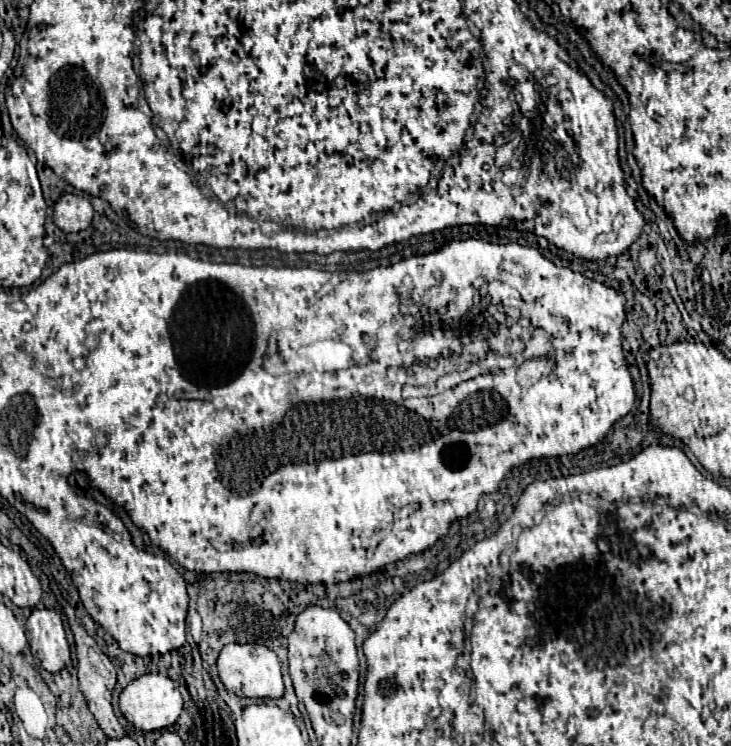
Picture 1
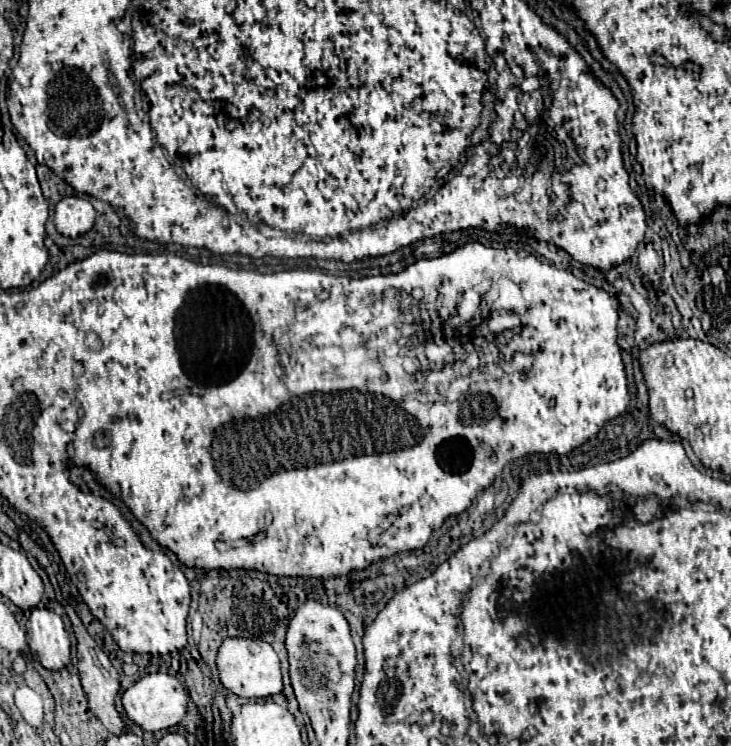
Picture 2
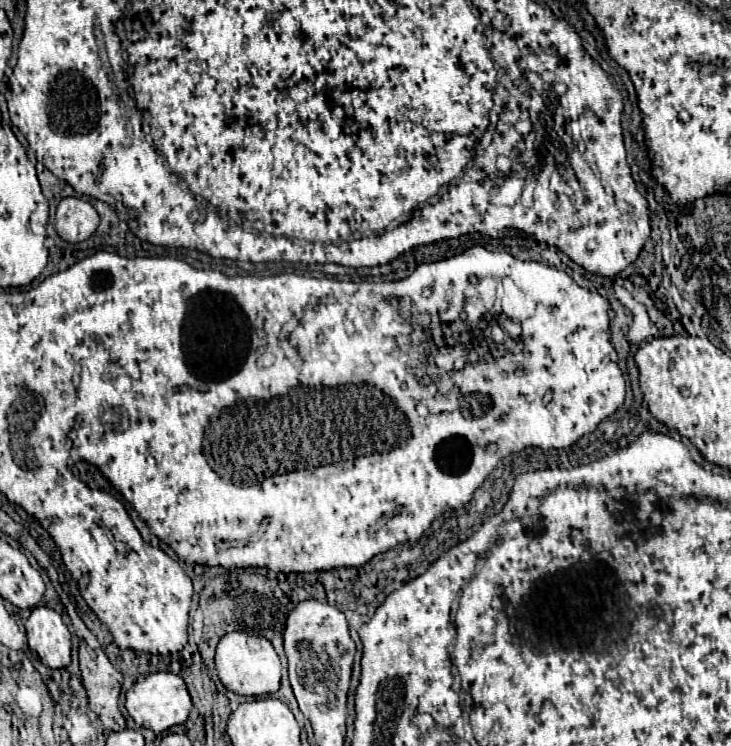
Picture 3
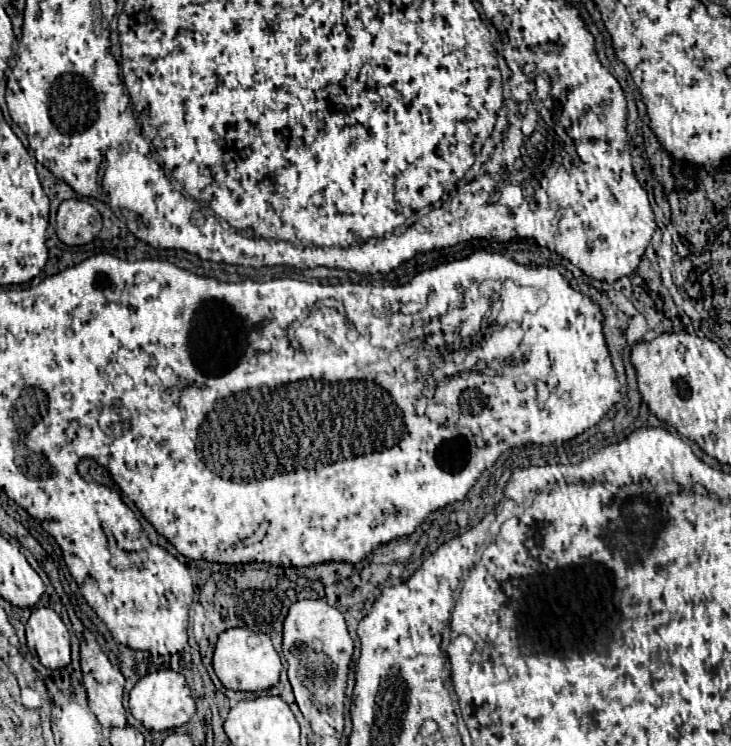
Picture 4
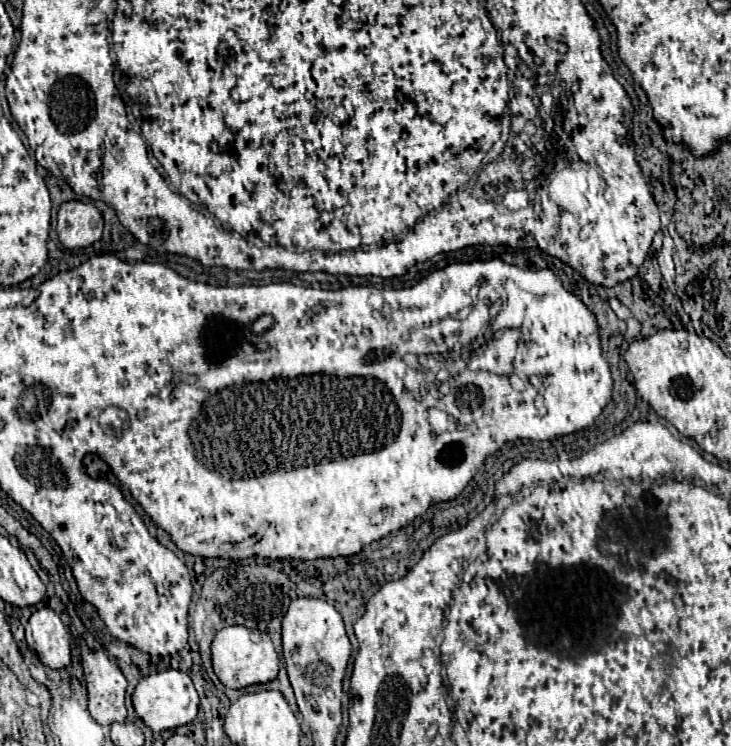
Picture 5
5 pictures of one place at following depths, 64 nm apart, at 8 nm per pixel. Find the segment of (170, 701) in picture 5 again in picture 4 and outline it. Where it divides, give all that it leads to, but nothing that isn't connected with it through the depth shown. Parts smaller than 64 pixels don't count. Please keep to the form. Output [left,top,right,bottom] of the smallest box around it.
[130,670,196,730]

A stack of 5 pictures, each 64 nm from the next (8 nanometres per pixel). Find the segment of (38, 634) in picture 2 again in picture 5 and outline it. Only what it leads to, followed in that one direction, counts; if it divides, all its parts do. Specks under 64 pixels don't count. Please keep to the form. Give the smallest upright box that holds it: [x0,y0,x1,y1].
[25,607,70,670]

